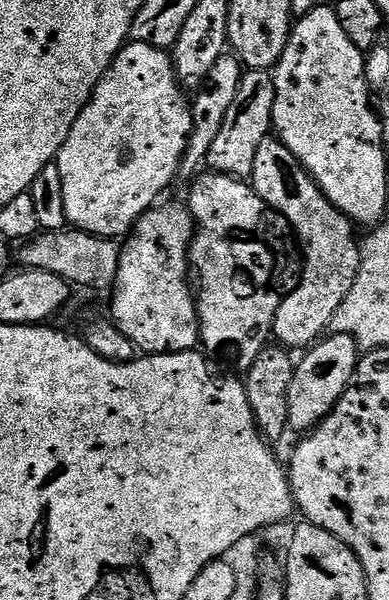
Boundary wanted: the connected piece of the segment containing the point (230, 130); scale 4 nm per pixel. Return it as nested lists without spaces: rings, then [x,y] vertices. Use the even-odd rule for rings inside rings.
[[[246,70],[242,75],[240,92],[232,108],[228,108],[228,117],[220,128],[220,133],[212,143],[212,152],[206,157],[209,169],[215,174],[227,174],[233,178],[249,179],[252,164],[256,164],[256,152],[266,138],[271,137],[274,124],[274,75],[269,70]]]

